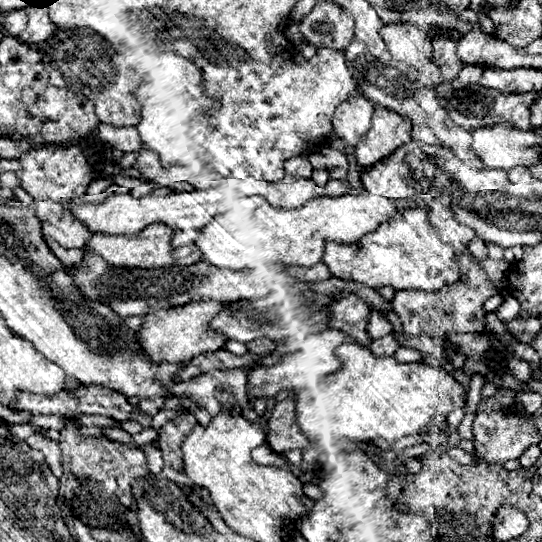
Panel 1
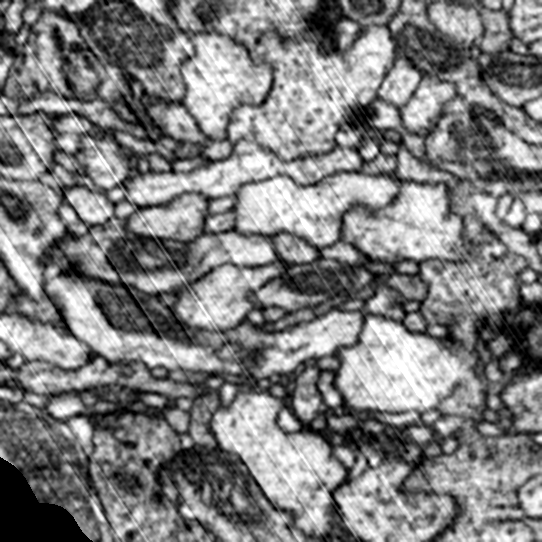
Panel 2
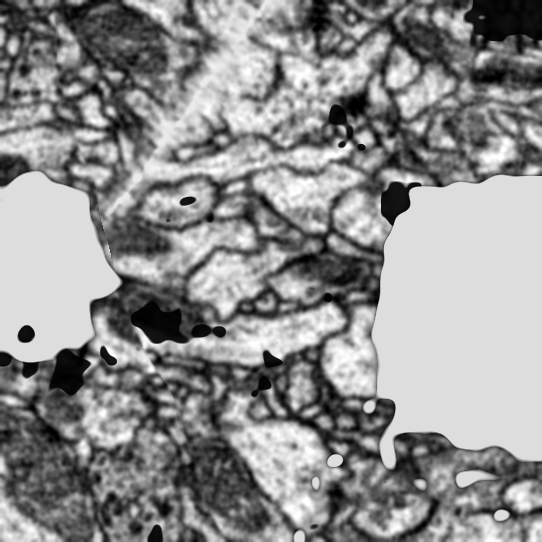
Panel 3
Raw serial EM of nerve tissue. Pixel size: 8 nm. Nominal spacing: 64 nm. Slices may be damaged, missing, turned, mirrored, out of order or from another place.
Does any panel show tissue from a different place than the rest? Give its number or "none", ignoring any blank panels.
none

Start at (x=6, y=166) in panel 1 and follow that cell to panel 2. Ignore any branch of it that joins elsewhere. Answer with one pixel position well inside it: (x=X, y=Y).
(x=70, y=143)

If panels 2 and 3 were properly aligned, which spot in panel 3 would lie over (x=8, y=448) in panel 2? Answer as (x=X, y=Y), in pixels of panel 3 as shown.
(x=4, y=453)

